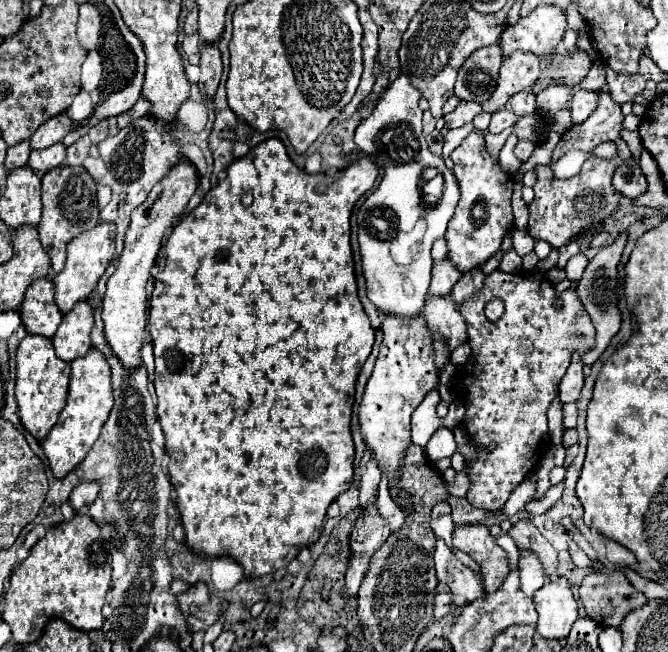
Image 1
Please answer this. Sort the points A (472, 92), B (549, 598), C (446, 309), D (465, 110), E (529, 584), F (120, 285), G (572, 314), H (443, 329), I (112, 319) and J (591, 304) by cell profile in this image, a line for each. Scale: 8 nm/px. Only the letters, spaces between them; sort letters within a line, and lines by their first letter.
A
B
C H
D
E
F I
G
J

